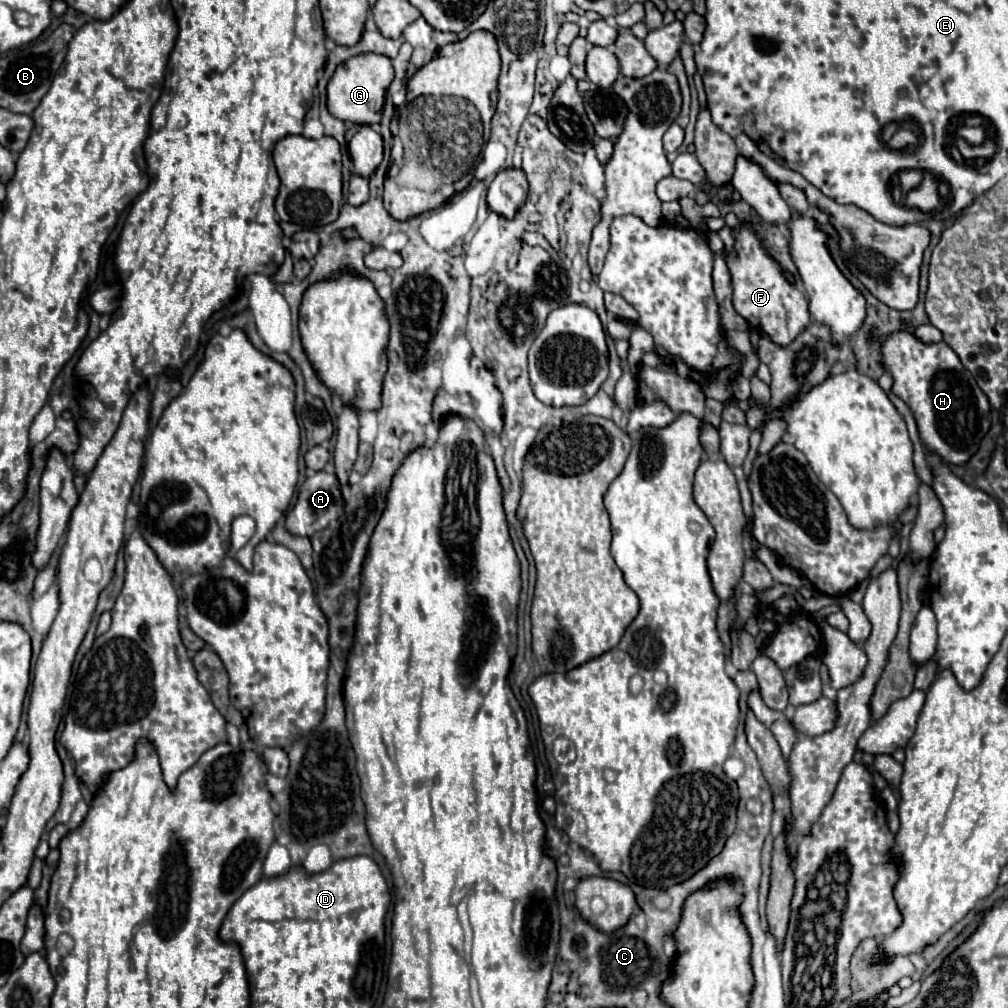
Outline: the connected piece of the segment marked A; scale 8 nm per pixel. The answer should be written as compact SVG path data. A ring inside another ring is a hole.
M317 471L315 475L311 475L303 481L299 495L297 495L297 501L285 517L285 529L291 535L311 537L315 531L325 529L331 521L337 521L343 513L345 513L345 499L341 495L341 485L339 485L337 475L327 473L327 471Z

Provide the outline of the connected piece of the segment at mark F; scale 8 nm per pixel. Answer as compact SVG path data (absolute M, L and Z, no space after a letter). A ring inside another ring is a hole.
M741 223L739 229L731 229L731 237L735 241L735 255L727 247L723 249L723 255L731 273L735 311L775 343L791 343L799 335L799 331L803 331L811 323L807 297L783 275L781 265L767 251L765 239L755 223Z

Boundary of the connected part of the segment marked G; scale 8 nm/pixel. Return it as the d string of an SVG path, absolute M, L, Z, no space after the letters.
M363 53L341 63L327 83L327 107L331 115L349 123L369 123L381 121L381 109L385 103L385 91L393 81L393 65L389 57L377 53Z

